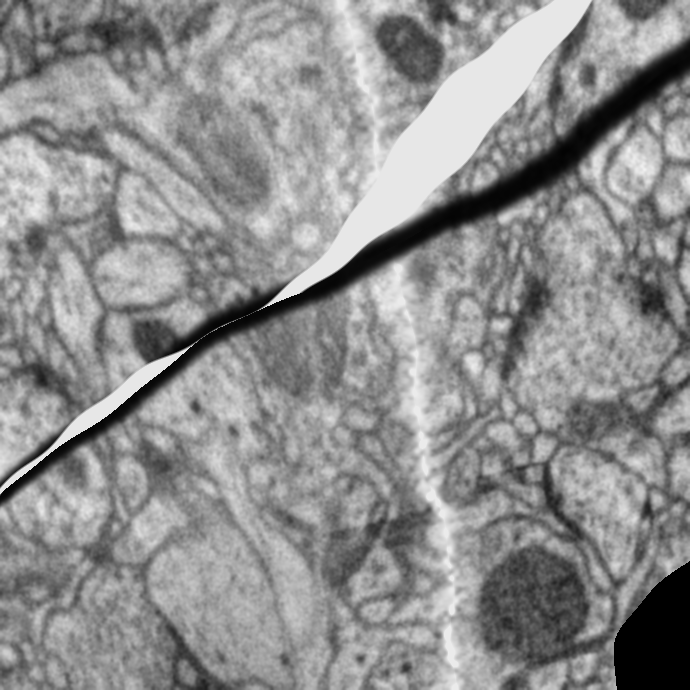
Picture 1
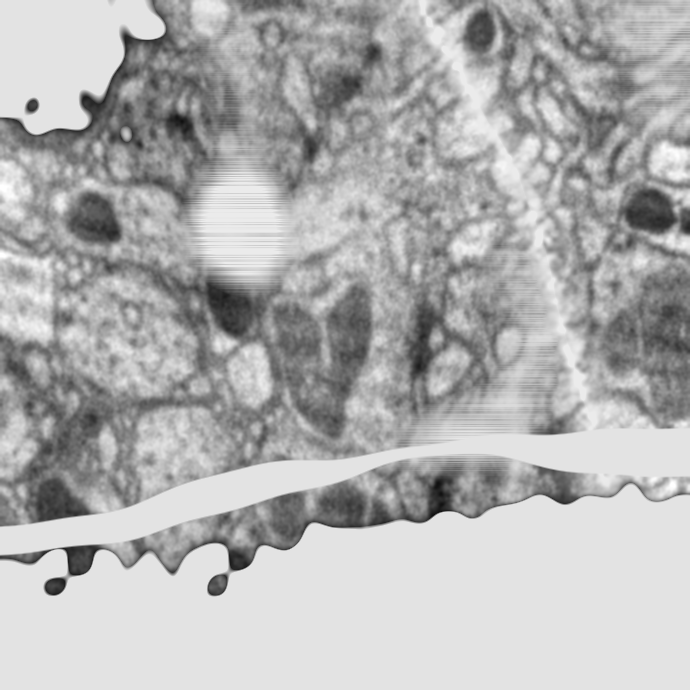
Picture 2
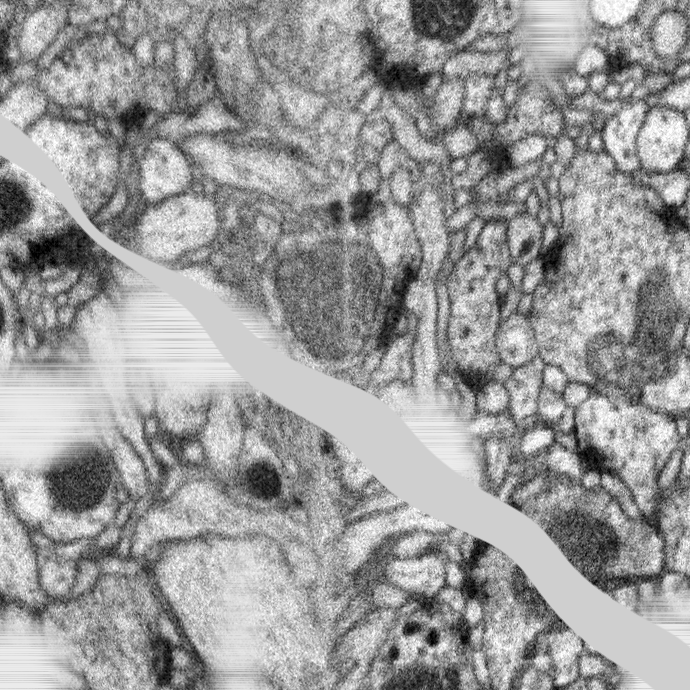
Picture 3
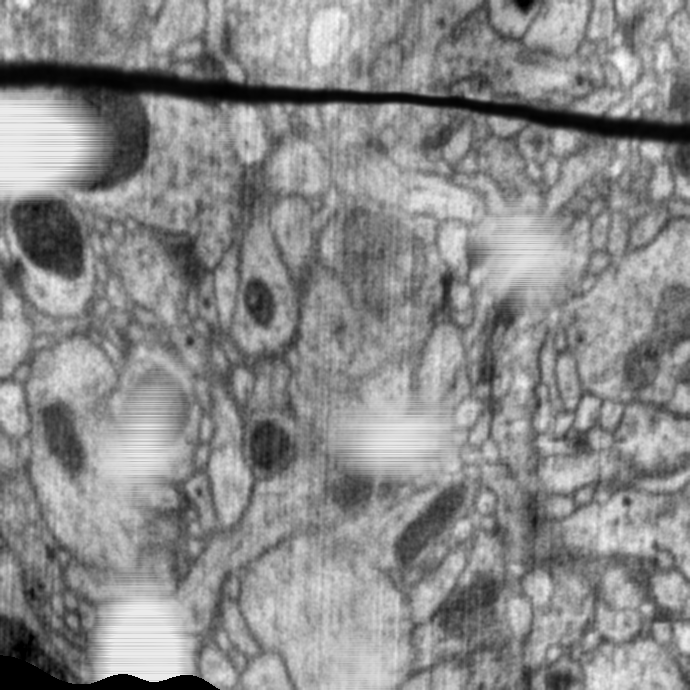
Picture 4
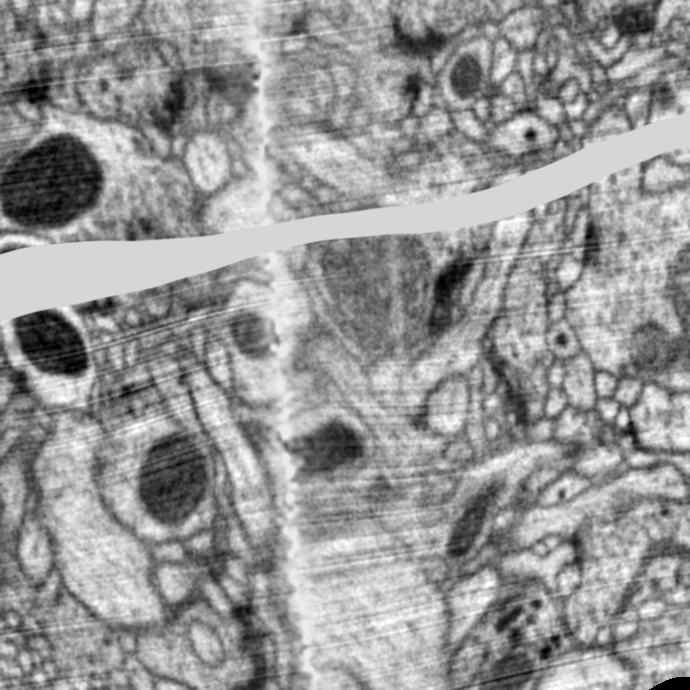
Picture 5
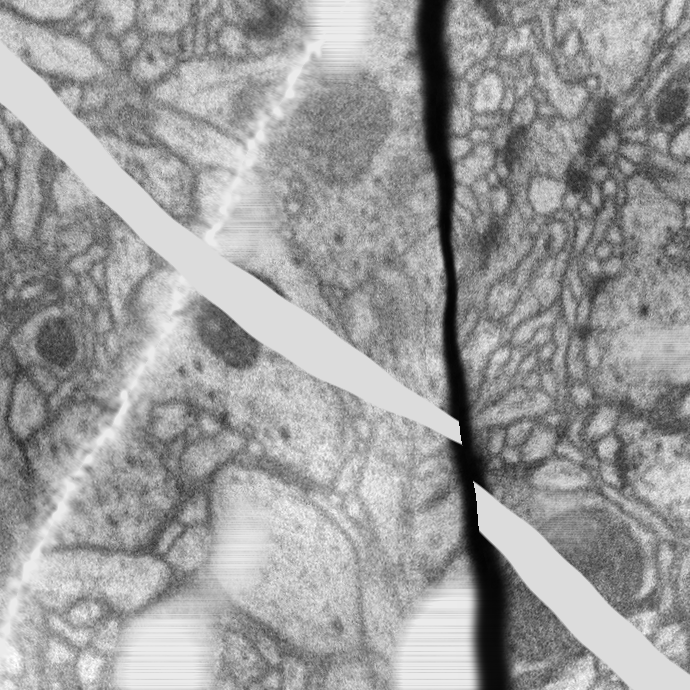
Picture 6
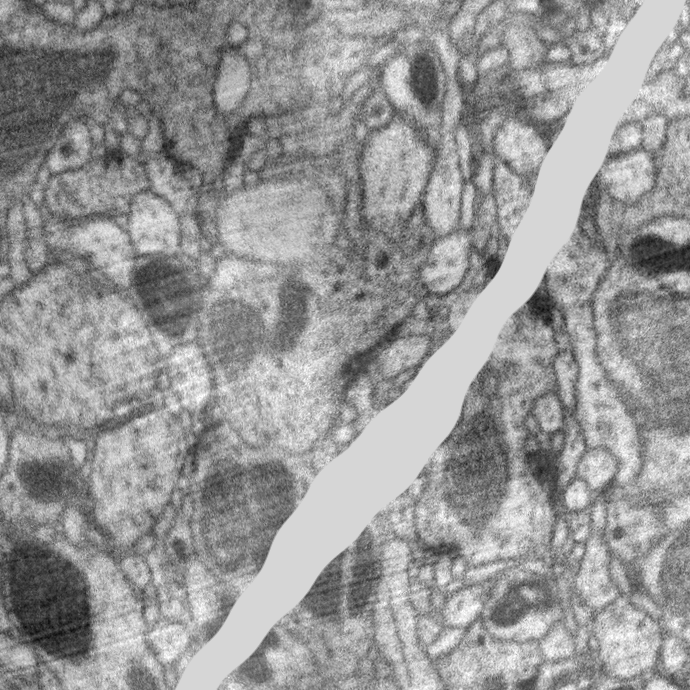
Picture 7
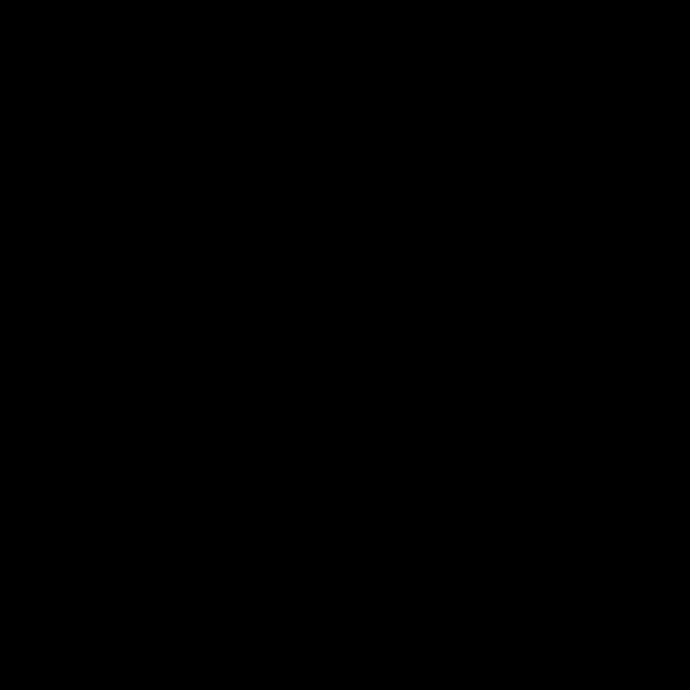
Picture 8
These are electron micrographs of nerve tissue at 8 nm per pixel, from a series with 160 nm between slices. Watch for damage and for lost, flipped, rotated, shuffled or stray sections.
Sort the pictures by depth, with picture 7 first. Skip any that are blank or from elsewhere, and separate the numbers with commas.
7, 2, 4, 5, 3, 1, 6

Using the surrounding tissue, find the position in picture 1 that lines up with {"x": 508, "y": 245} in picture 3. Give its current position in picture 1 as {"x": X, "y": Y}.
{"x": 482, "y": 281}

